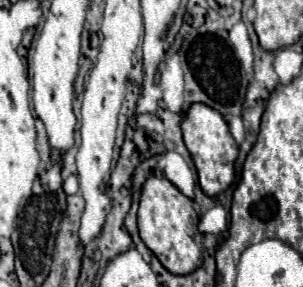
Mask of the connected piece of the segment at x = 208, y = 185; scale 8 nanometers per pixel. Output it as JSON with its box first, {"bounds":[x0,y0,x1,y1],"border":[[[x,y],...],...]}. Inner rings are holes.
{"bounds":[182,103,238,197],"border":[[[194,103],[182,119],[182,133],[184,133],[184,143],[194,159],[202,191],[208,197],[218,197],[222,191],[226,191],[232,185],[236,173],[234,163],[238,157],[238,145],[228,131],[228,123],[220,119],[220,115],[216,115],[216,111],[212,111],[210,107]]]}

